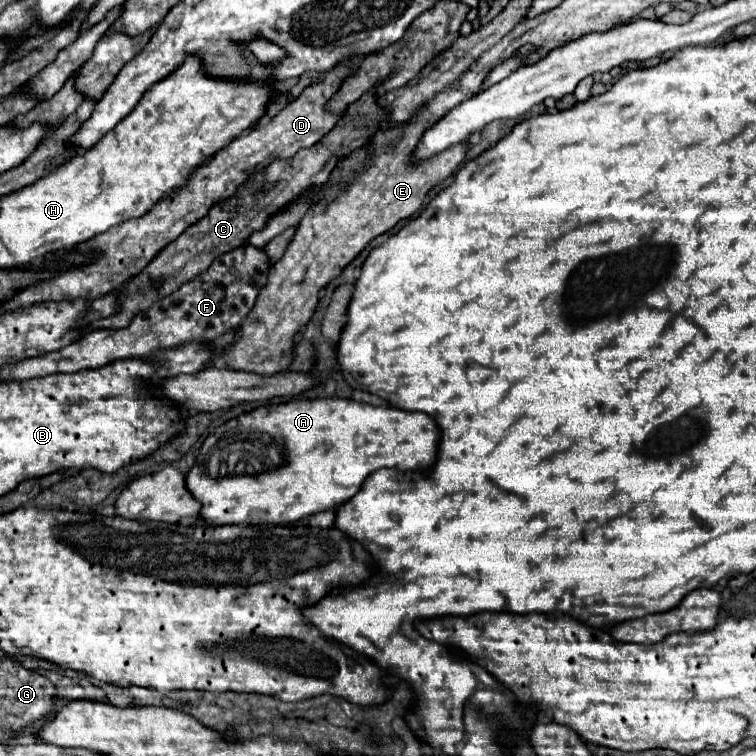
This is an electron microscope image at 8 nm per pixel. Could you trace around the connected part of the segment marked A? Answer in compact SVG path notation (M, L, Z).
M298 398L282 404L258 406L222 424L216 434L204 440L198 464L190 468L186 484L190 494L202 504L202 516L210 526L286 524L342 506L360 490L362 482L380 468L396 468L400 472L430 468L436 462L438 442L440 428L436 420L424 412L372 406L350 398Z

